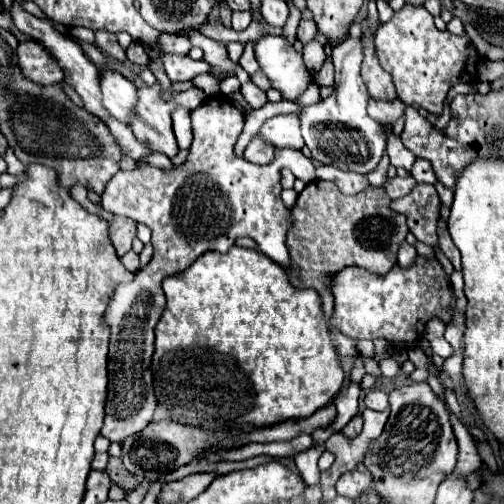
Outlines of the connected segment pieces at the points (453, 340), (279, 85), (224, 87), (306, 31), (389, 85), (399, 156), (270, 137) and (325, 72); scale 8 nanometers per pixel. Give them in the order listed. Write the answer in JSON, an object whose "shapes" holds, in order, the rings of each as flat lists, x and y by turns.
{"shapes":[[[448,323,448,325,446,325,444,337,450,341,450,345,452,345,454,349,458,349,458,347,462,345,462,335,464,335,464,331,462,331,460,327,456,327,454,323]],[[264,35,258,39,256,59,272,87,288,101,296,101,312,83,312,73,306,69,302,53,280,35]],[[230,76,220,82,220,91,225,95,232,95,240,91,241,84,235,76]],[[300,19,298,25,298,41,300,43,308,43,312,41,316,35,316,23,312,23,312,19]],[[364,17,360,21,362,25,362,47,364,47,364,61,362,61,362,79,368,87,368,93,372,99,396,99,392,75,386,73,376,57,376,47,374,47,374,33,368,27,368,19]],[[386,127,386,133,388,133,388,149,386,149,386,153,390,157,390,163,394,167,404,167,406,171,410,171,412,165,414,165,414,161,416,161,414,153,410,153,408,149,404,149,402,141,398,137,394,137,388,127]],[[276,115,268,121,264,121,260,129,260,137,268,141,274,147,290,147,290,149,302,149,304,139,300,137,300,121,292,115]],[[327,59,322,65,320,71,314,74,314,82,319,86,333,86,334,85,334,66,332,59]]]}

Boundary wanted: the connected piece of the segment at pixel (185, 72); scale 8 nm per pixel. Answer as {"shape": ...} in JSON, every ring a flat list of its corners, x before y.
{"shape":[[164,55,164,69,170,81,192,81,196,75,210,73,210,65,206,61,192,61,188,55]]}

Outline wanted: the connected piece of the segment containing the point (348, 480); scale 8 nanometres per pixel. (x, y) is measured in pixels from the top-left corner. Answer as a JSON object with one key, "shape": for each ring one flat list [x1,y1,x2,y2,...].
{"shape":[[358,469,346,471,336,483,336,491,338,491,338,495,352,499,352,497,358,497,372,481,374,481,374,477,370,471,366,471,366,473,362,473]]}

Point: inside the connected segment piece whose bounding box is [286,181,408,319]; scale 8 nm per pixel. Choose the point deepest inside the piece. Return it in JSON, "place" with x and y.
{"place":[331,231]}

